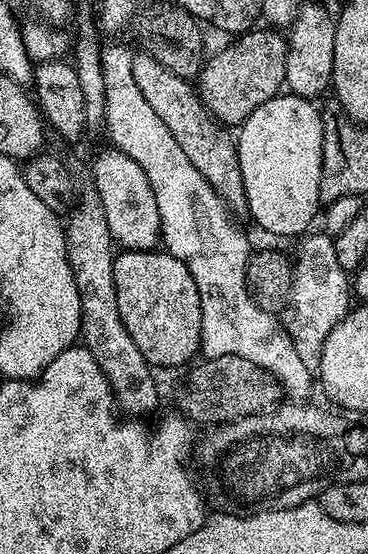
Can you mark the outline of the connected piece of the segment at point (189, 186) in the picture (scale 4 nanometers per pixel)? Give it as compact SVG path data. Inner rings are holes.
M114 44L111 48L103 47L101 56L106 99L104 128L110 131L109 143L144 170L159 206L161 243L165 251L188 266L196 282L202 311L201 355L212 360L221 356L244 358L270 373L291 401L305 401L312 372L296 354L281 319L260 310L246 289L246 264L252 247L230 225L231 213L216 190L212 190L200 170L188 162L188 154L180 150L172 130L160 122L144 94L140 94L136 78L132 78L135 53L122 44Z

